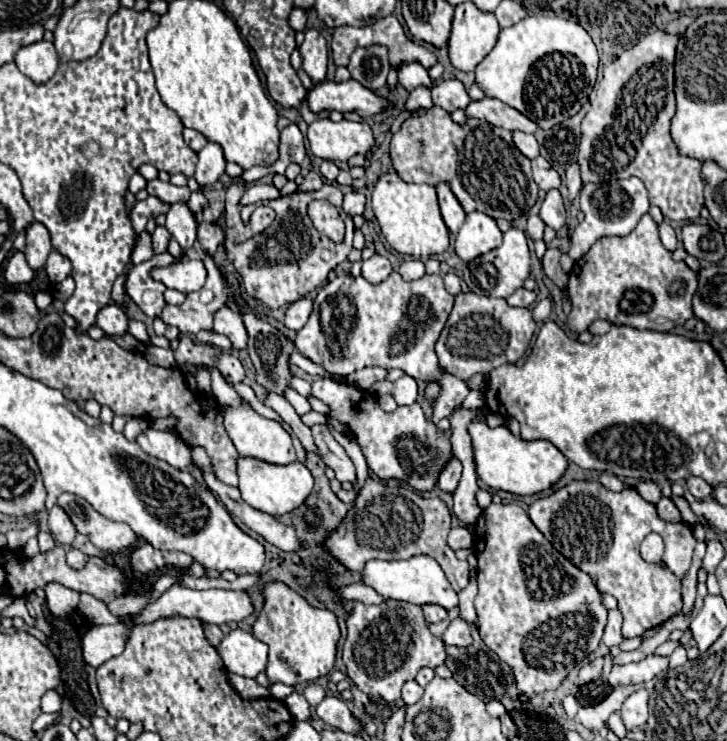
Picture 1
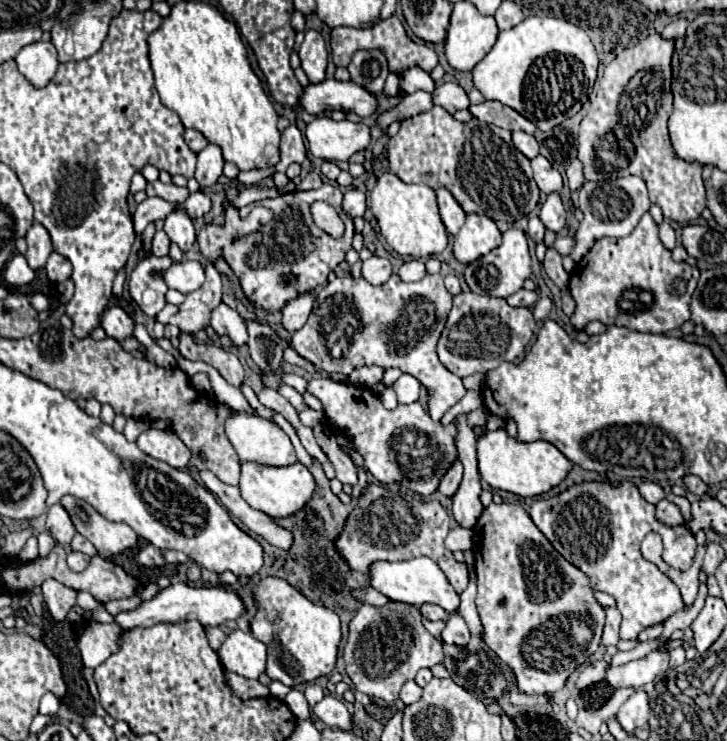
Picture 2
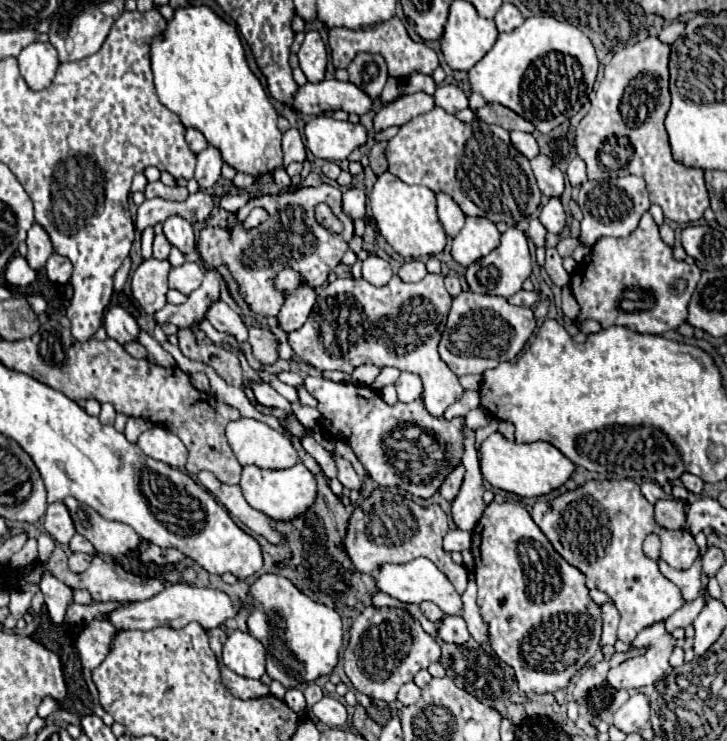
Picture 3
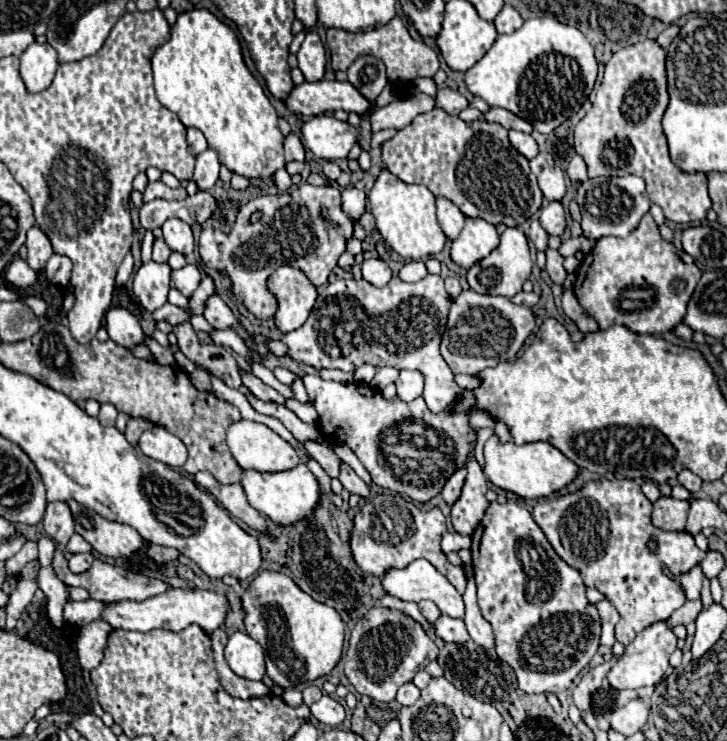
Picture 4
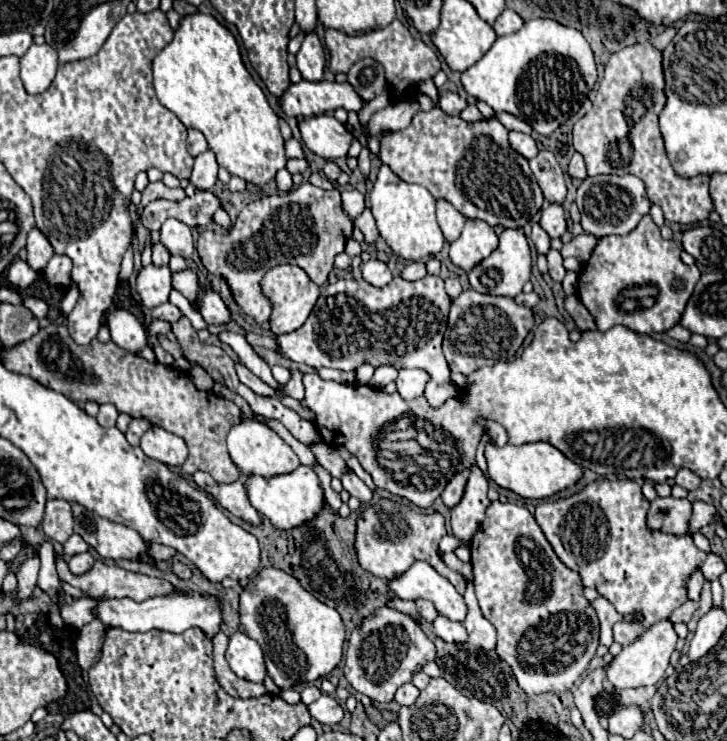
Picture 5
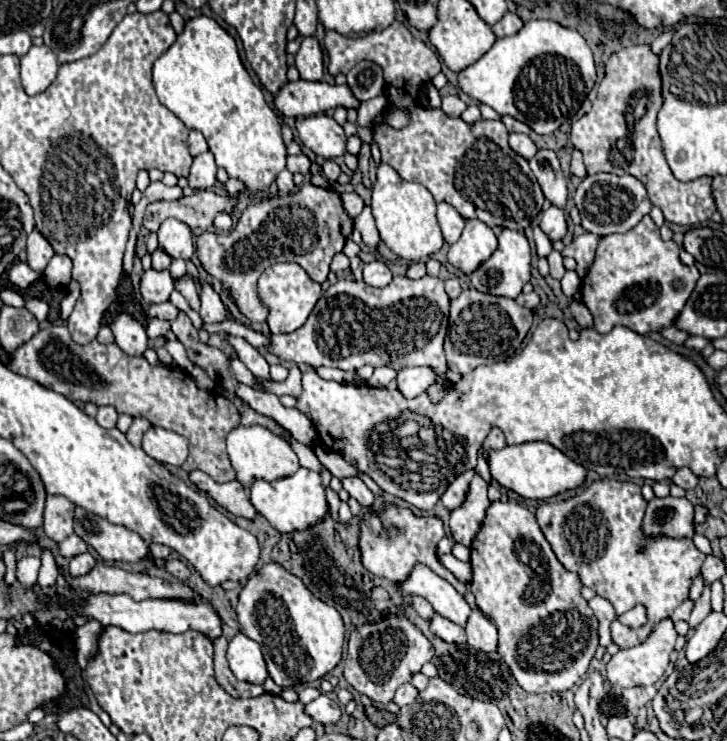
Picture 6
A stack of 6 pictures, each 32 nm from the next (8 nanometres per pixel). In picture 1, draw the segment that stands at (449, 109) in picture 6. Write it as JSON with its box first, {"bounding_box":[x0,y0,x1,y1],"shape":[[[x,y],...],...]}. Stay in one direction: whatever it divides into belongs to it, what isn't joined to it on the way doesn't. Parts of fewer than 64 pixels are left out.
{"bounding_box":[432,78,470,112],"shape":[[[452,78],[452,80],[434,82],[432,100],[436,106],[444,108],[446,112],[454,112],[458,108],[466,108],[470,102],[470,96],[468,96],[464,84],[460,80]]]}

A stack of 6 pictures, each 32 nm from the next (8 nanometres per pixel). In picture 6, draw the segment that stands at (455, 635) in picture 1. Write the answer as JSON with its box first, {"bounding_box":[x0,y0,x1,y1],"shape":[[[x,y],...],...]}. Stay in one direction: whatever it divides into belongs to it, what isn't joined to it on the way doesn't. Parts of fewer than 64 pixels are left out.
{"bounding_box":[430,614,466,644],"shape":[[[436,614],[430,620],[430,630],[442,638],[444,642],[452,642],[452,644],[464,644],[466,642],[466,632],[464,628],[460,628],[460,624],[452,624],[448,618]]]}

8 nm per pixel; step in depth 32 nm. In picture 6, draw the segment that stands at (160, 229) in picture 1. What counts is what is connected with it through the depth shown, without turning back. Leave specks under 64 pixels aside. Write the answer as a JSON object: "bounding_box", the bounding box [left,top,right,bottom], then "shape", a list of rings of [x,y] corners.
{"bounding_box":[152,246,170,270],"shape":[[[158,246],[156,250],[154,250],[154,254],[152,254],[152,268],[156,268],[156,270],[162,270],[162,268],[168,268],[170,266],[170,256]]]}

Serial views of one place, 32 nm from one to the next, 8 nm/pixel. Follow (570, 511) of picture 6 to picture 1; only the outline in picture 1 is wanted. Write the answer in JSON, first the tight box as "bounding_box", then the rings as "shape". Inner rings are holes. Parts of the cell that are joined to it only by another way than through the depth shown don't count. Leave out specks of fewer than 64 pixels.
{"bounding_box":[528,480,696,638],"shape":[[[572,480],[554,494],[534,500],[528,508],[528,516],[534,522],[534,526],[544,534],[544,538],[550,540],[552,546],[562,556],[566,556],[574,566],[578,566],[580,570],[588,572],[594,578],[594,584],[598,586],[600,592],[612,594],[618,600],[618,610],[624,616],[622,634],[626,638],[640,636],[644,630],[664,624],[668,618],[672,618],[682,610],[682,596],[680,596],[682,578],[690,570],[696,538],[686,522],[668,524],[668,520],[660,520],[660,516],[656,516],[656,506],[646,502],[634,488],[626,488],[622,492],[610,492],[602,484],[592,480],[590,482]],[[650,532],[660,534],[664,540],[666,550],[662,556],[662,564],[648,564],[646,560],[640,558],[640,544]]]}

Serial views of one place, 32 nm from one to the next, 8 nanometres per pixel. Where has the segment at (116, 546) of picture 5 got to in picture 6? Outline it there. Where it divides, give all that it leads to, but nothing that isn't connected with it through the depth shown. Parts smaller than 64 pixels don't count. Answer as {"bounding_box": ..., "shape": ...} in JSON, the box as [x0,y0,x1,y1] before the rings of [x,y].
{"bounding_box":[74,506,148,562],"shape":[[[80,506],[74,508],[74,532],[92,546],[102,560],[138,562],[148,554],[148,546],[136,532],[98,518]]]}

